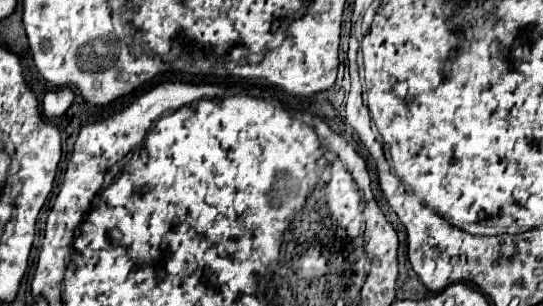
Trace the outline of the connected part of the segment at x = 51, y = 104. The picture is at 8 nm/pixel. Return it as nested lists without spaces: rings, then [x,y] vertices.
[[[55,89],[55,91],[49,91],[45,97],[43,97],[43,115],[45,117],[59,117],[63,115],[69,105],[73,103],[75,99],[75,93],[73,89]]]

